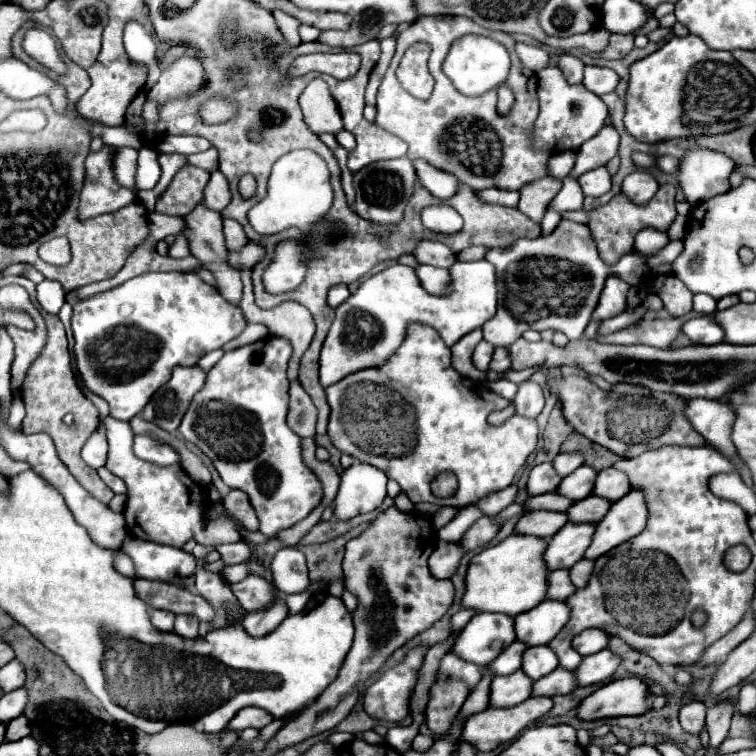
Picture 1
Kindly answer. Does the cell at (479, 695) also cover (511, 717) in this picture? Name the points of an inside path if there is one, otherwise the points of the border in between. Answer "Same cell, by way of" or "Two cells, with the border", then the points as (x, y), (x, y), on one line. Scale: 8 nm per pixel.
Two cells, with the border (464, 723), (465, 720), (469, 718), (469, 716), (473, 716), (473, 714), (482, 712), (483, 710), (486, 710), (489, 707)

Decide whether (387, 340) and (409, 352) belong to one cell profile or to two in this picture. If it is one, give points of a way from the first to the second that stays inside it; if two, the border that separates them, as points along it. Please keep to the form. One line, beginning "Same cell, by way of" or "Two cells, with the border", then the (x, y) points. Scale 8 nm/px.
Two cells, with the border (380, 368), (401, 347), (402, 341), (405, 341), (406, 333), (408, 332), (409, 326), (415, 324)

